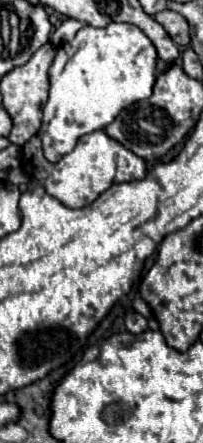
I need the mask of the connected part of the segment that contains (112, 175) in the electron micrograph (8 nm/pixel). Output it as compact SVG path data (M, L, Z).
M95 130L91 134L81 136L75 150L65 154L55 164L47 162L41 152L41 140L33 136L21 146L21 168L31 178L35 178L49 196L57 198L67 208L83 208L91 204L101 192L105 192L111 184L131 182L145 176L145 160L135 156L117 140L111 140L103 130Z

